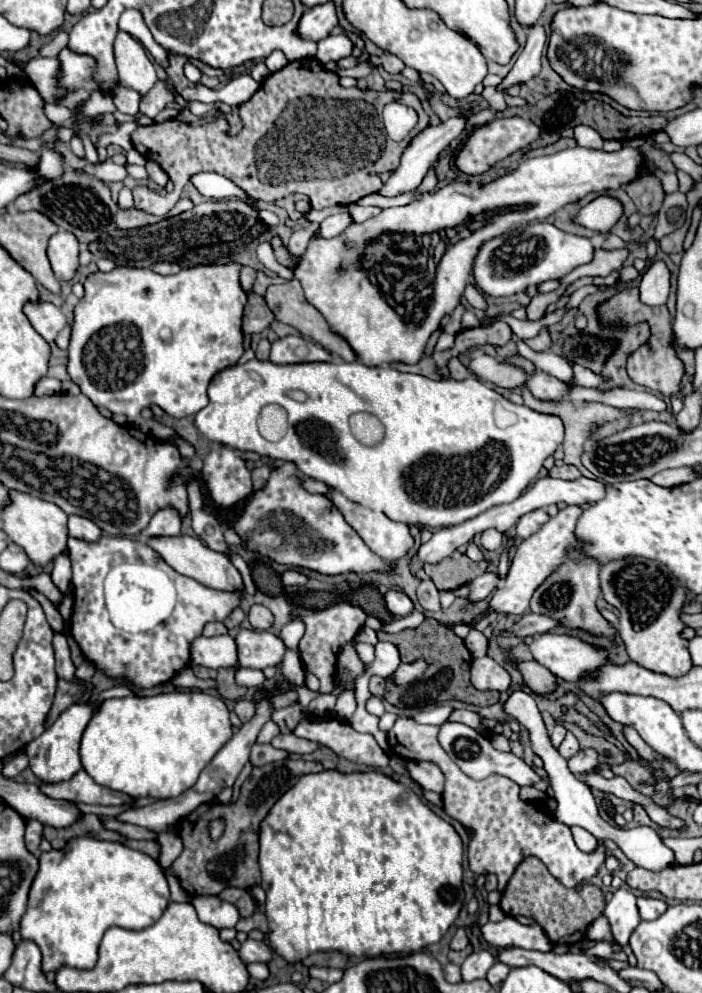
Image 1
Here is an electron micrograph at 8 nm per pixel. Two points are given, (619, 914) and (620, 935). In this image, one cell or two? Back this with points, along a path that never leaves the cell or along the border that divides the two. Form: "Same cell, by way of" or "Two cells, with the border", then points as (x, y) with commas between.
Same cell, by way of (624, 924)

